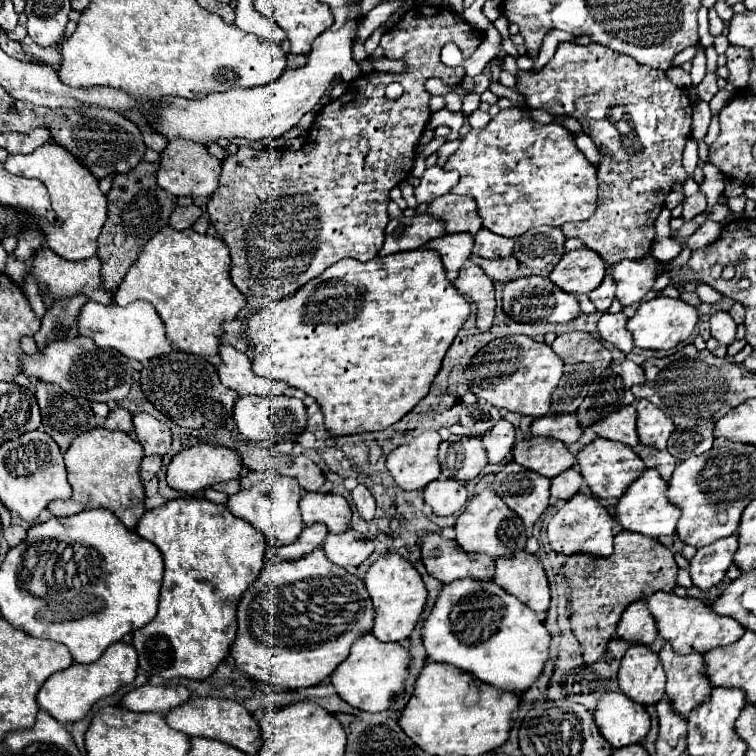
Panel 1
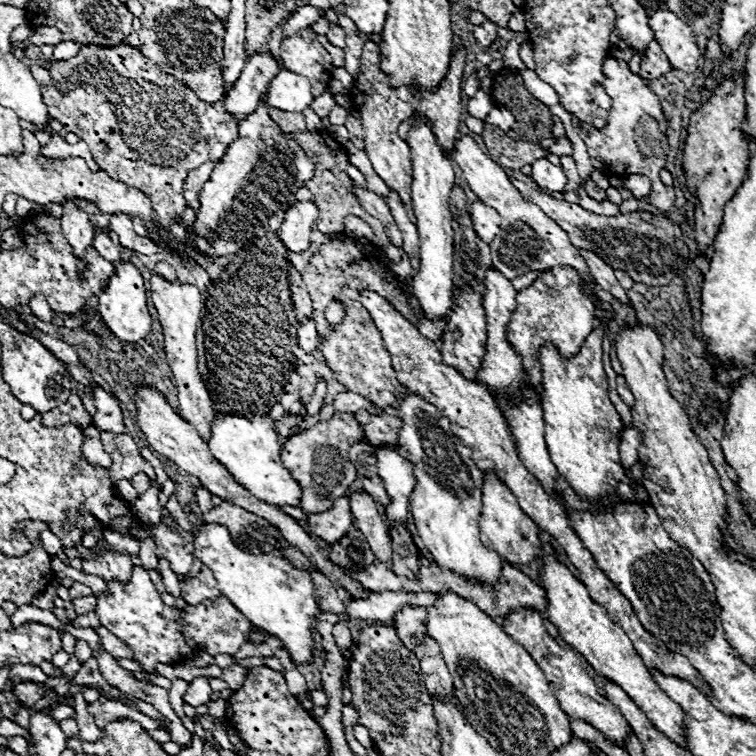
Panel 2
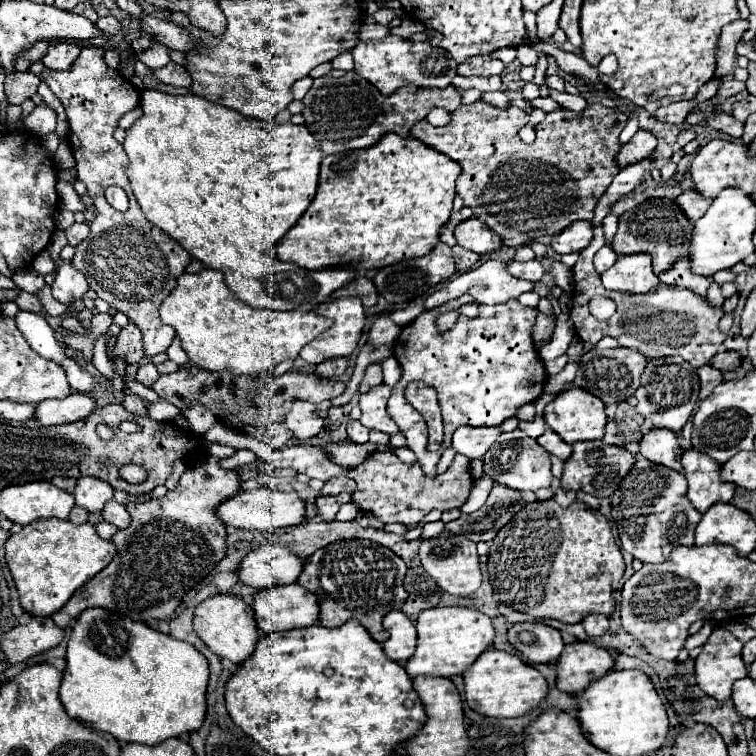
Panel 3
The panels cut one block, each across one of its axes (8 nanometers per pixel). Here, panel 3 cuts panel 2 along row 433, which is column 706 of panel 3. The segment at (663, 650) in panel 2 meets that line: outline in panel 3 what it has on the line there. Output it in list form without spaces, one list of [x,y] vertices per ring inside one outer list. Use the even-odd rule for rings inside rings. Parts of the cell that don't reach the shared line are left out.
[[[690,448],[682,454],[682,468],[688,480],[688,500],[696,510],[706,512],[716,502],[730,502],[736,486],[732,482],[722,482],[720,470],[702,472],[700,470],[700,452]]]

